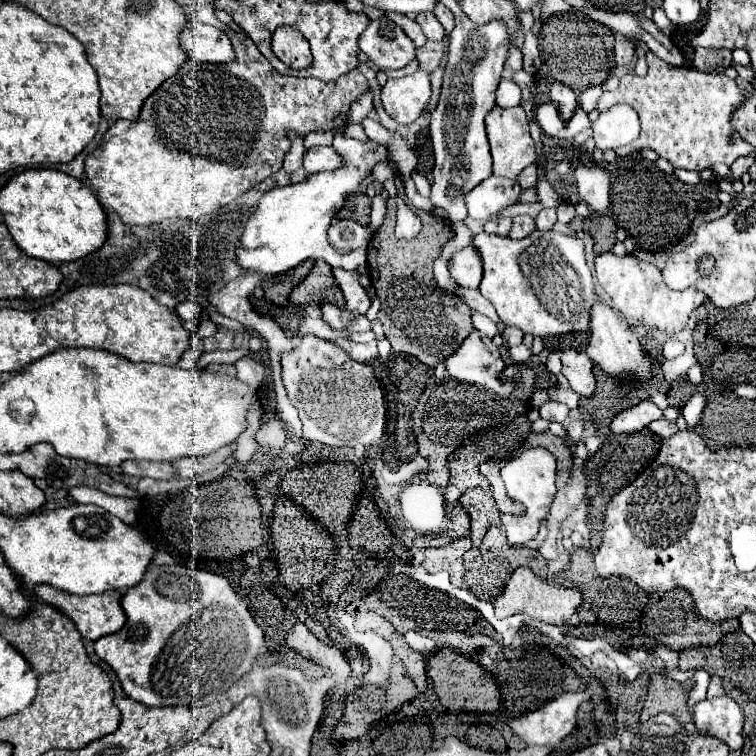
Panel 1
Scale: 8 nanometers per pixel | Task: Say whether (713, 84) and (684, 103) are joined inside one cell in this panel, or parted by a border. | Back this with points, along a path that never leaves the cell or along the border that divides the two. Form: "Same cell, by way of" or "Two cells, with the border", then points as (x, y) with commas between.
Same cell, by way of (700, 97)

